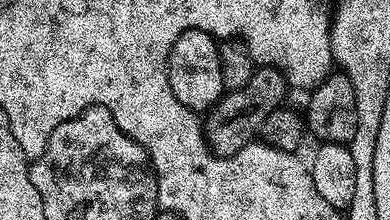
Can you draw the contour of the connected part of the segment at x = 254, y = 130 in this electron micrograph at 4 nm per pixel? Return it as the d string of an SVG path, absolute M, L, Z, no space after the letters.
M268 66L258 67L242 89L226 91L203 120L205 140L214 153L219 156L234 156L243 150L243 146L254 143L263 122L267 122L267 114L286 103L285 92L287 93L287 81L284 74L278 68Z

